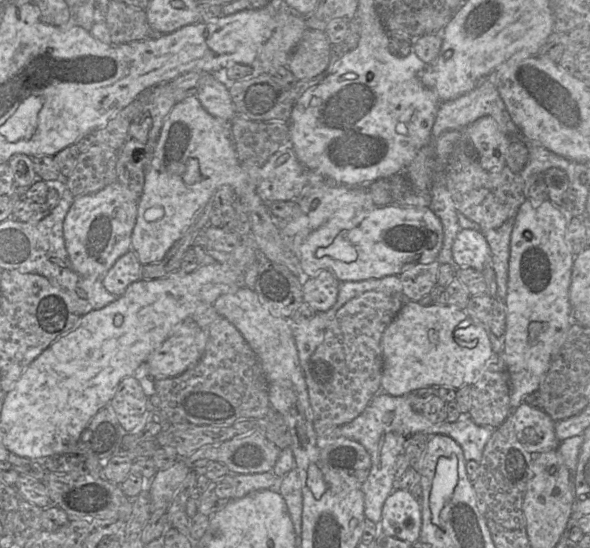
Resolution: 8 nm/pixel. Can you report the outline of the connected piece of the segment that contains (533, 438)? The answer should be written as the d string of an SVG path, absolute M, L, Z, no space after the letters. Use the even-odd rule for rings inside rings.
M521 403L512 411L516 436L531 454L556 450L555 421L542 409Z

